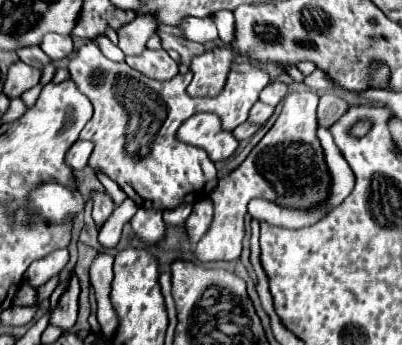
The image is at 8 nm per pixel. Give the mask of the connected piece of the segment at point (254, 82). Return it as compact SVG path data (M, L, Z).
M96 42L84 44L76 52L76 56L70 58L68 70L72 74L72 80L80 88L80 92L86 94L94 104L94 116L90 118L90 122L86 124L86 128L80 134L82 140L94 142L94 152L92 152L88 164L94 170L102 168L128 194L128 198L132 198L138 206L156 208L156 210L178 208L180 204L196 204L196 202L208 198L218 182L217 169L214 162L208 158L206 150L184 144L176 138L180 122L188 120L192 114L198 114L198 112L214 112L222 118L224 130L234 130L236 126L240 126L242 122L248 120L248 112L254 106L254 102L258 100L258 94L270 82L270 76L254 64L248 64L248 62L246 64L232 64L228 78L226 78L226 84L218 96L192 98L186 92L186 88L192 80L192 72L176 74L174 78L164 80L164 82L150 80L150 78L142 76L138 70L130 68L126 62L118 64L118 62L108 60L100 52Z

